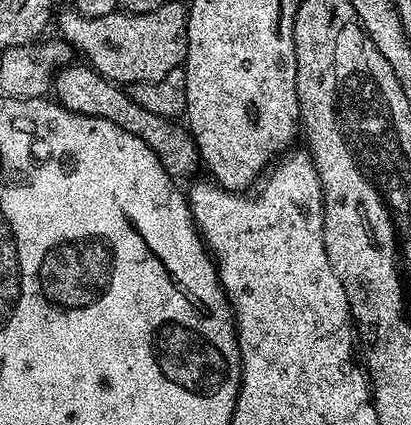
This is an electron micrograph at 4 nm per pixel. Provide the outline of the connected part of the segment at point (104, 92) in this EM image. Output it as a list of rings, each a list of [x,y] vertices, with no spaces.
[[[69,64],[57,70],[54,75],[54,98],[61,106],[70,112],[110,120],[118,124],[118,128],[138,136],[138,140],[146,140],[154,156],[158,156],[158,160],[170,175],[192,174],[196,169],[198,171],[201,169],[200,153],[196,142],[192,139],[192,131],[188,129],[187,125],[171,118],[154,116],[154,112],[146,112],[142,104],[134,104],[134,100],[123,85],[103,78],[97,70],[87,64],[76,65]]]

